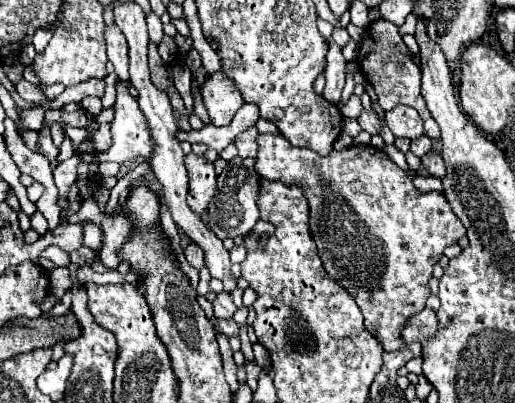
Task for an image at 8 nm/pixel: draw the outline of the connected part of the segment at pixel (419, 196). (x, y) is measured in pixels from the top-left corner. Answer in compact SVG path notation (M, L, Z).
M260 135L256 171L266 181L280 181L302 189L310 207L310 233L326 273L340 287L350 291L364 315L366 329L380 341L384 351L396 351L406 345L402 329L410 317L424 309L434 265L446 247L456 245L458 239L466 235L466 227L452 211L446 195L438 191L418 191L412 177L384 155L384 151L372 145L352 145L342 151L332 149L330 155L318 155L316 151L290 145L282 135Z

